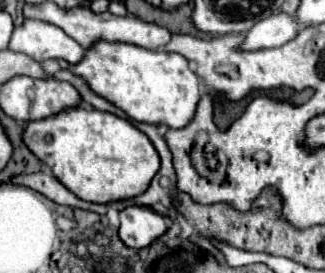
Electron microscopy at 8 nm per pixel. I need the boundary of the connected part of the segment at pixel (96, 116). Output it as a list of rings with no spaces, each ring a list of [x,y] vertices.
[[[89,106],[65,110],[57,116],[29,122],[23,132],[29,150],[47,164],[57,180],[87,202],[111,204],[141,196],[161,168],[151,140],[127,118],[99,112]]]

